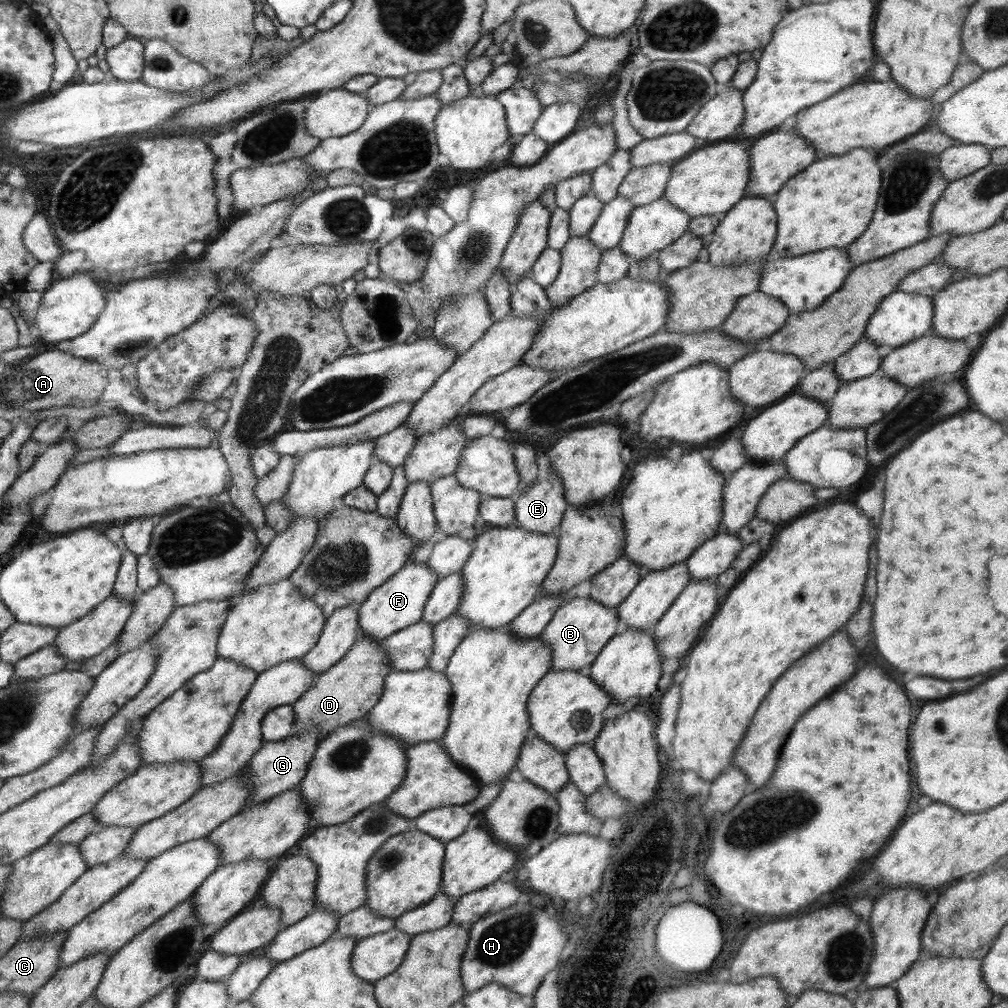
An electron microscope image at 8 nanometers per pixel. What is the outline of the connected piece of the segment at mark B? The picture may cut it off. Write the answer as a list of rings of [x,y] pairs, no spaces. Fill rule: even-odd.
[[[571,596],[556,609],[542,632],[542,641],[552,647],[551,670],[588,670],[609,640],[622,630],[616,607],[604,606],[593,598]]]

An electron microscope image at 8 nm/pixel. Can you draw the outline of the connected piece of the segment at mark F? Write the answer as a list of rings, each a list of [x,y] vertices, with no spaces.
[[[410,558],[407,563],[391,576],[382,586],[376,587],[364,602],[360,603],[358,611],[358,625],[362,632],[382,641],[386,637],[418,623],[423,619],[423,608],[430,596],[439,576],[429,567],[429,564],[416,563]]]

